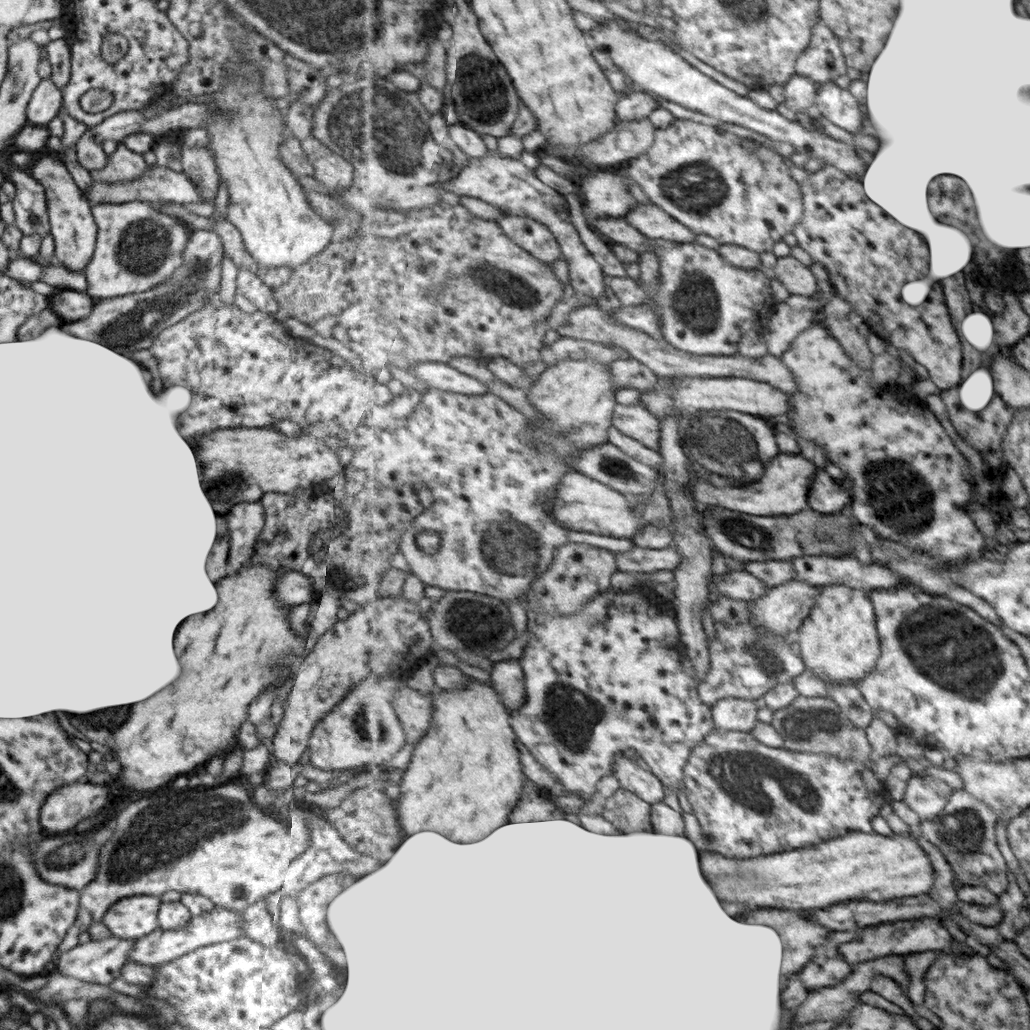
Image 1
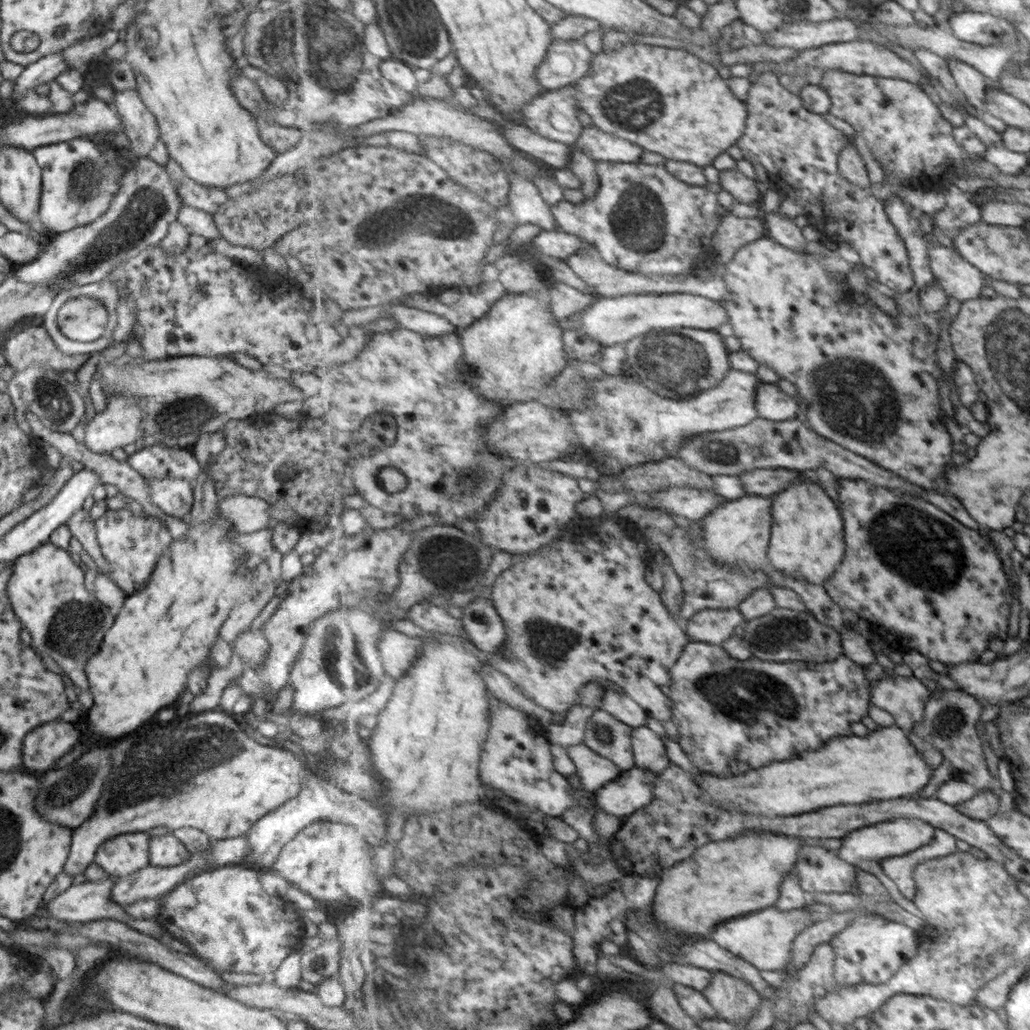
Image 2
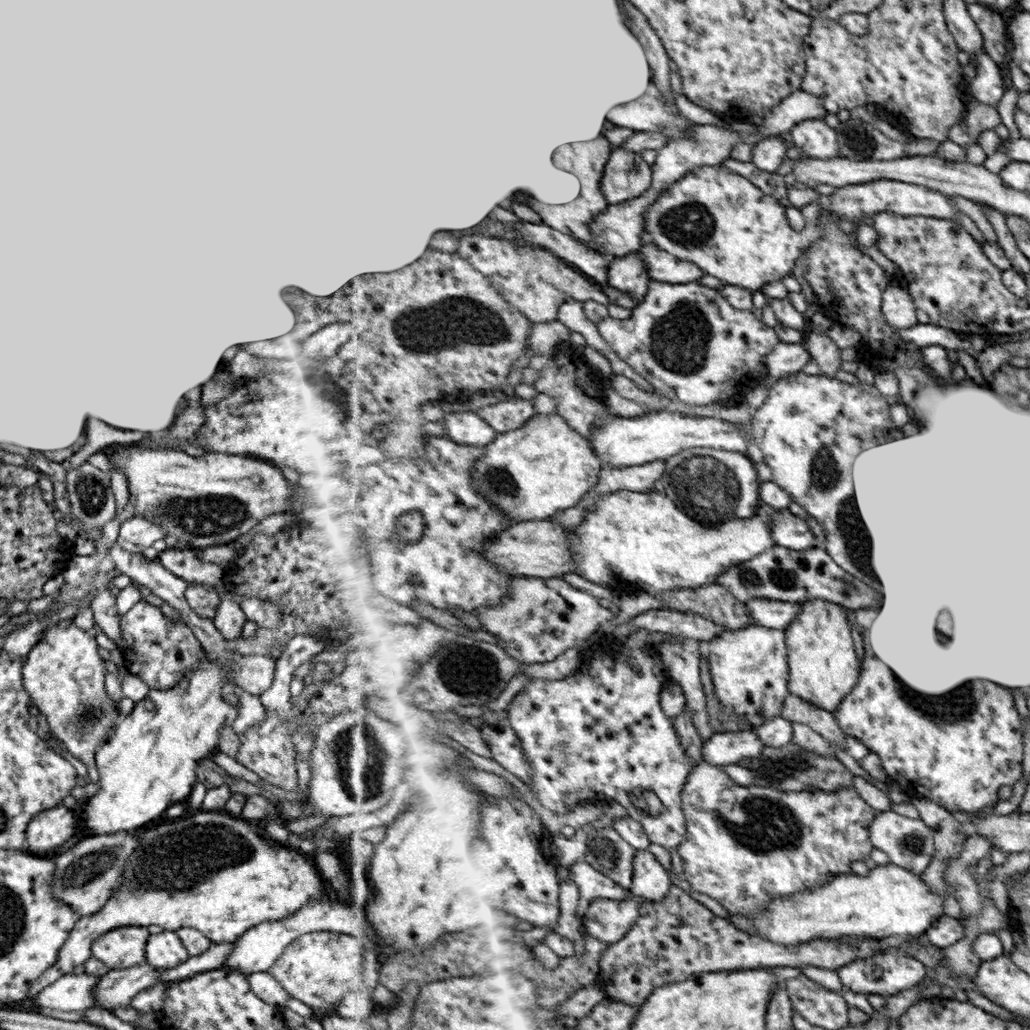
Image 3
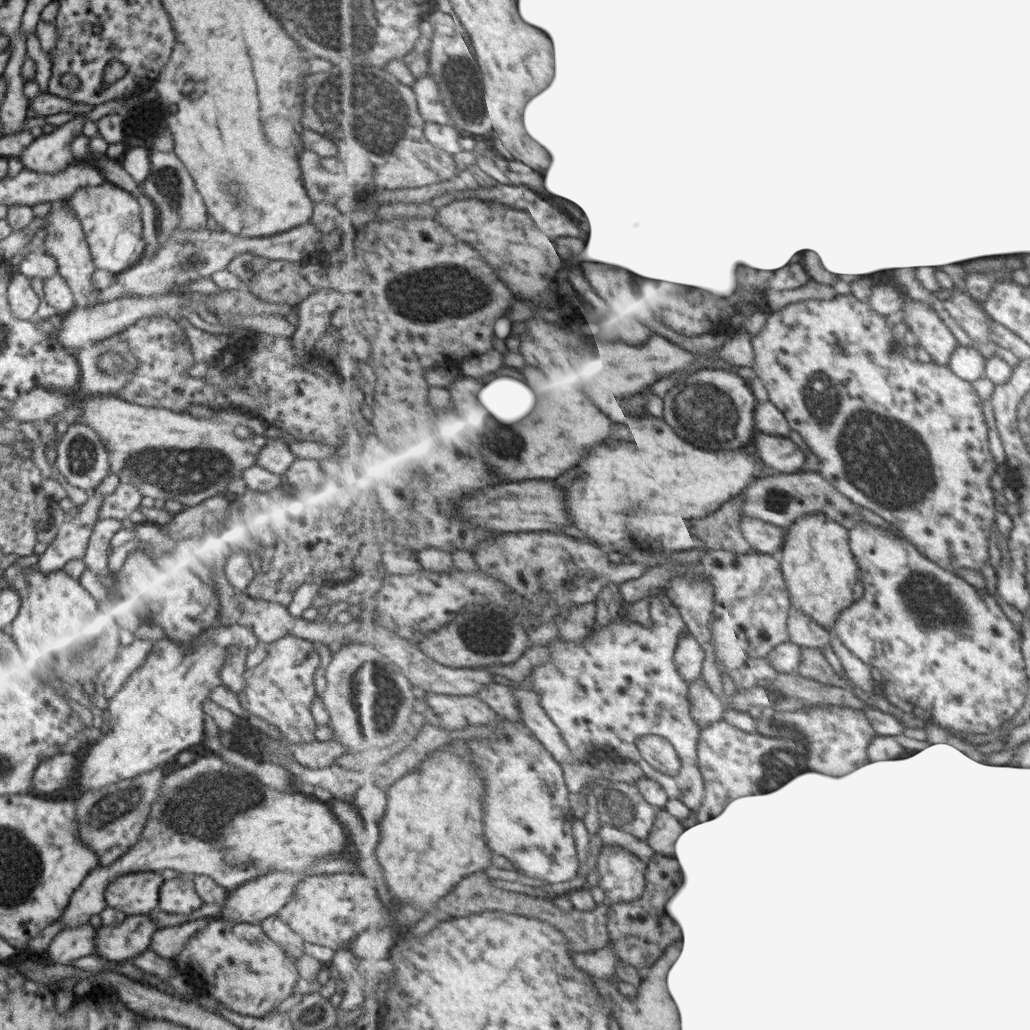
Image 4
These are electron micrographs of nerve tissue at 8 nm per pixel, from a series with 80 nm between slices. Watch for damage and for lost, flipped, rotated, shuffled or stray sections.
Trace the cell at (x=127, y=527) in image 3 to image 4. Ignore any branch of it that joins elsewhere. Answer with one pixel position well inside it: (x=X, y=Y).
(x=120, y=504)

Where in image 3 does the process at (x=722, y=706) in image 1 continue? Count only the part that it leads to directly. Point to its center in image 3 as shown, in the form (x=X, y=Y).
(x=724, y=749)

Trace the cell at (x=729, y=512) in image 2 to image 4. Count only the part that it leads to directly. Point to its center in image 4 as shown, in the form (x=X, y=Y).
(x=744, y=601)

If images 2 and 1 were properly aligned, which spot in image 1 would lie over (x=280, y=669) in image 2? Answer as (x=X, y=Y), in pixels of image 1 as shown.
(x=306, y=723)

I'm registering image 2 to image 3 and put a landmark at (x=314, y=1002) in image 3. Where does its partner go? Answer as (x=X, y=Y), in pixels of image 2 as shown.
(x=321, y=894)

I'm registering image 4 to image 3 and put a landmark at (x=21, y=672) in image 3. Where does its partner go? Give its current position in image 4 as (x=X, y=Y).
(x=13, y=630)

